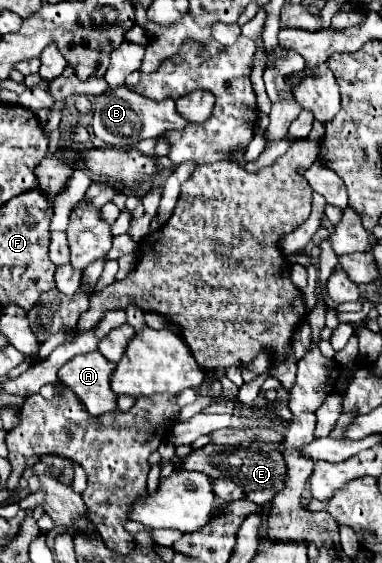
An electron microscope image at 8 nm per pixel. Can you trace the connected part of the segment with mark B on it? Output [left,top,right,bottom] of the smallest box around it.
[91,87,189,145]

